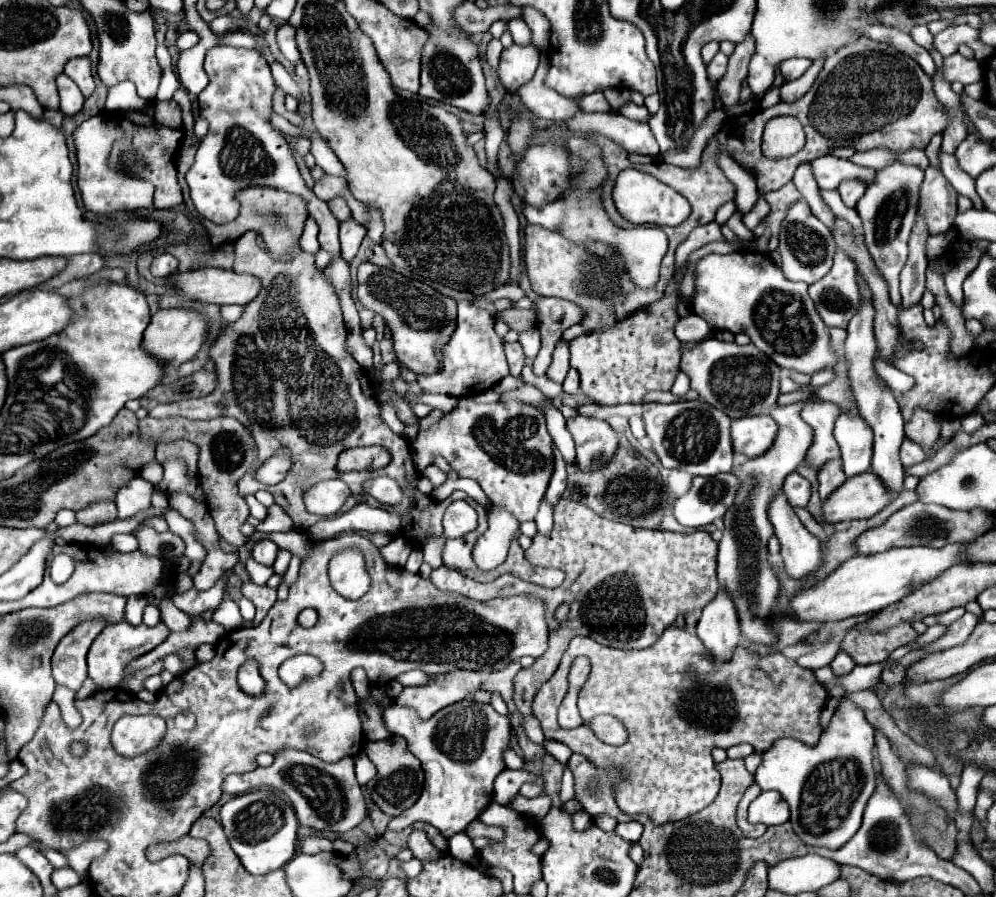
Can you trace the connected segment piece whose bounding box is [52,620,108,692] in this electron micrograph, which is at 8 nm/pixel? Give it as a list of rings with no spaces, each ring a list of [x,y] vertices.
[[[106,620],[82,622],[62,642],[56,646],[52,656],[52,674],[56,684],[68,686],[70,690],[80,690],[82,682],[88,678],[86,674],[86,654],[94,638],[106,628]]]

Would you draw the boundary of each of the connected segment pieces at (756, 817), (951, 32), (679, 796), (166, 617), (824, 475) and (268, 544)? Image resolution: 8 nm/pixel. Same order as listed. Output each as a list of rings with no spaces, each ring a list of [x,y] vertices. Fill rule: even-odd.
[[[762,792],[748,808],[748,820],[762,822],[766,826],[784,824],[790,818],[788,802],[778,792]]]
[[[950,26],[934,36],[934,44],[940,54],[954,54],[958,44],[968,44],[968,36],[978,36],[978,30],[974,30],[972,26]]]
[[[666,628],[660,640],[644,650],[616,650],[586,636],[572,638],[568,650],[562,656],[562,664],[534,696],[532,712],[540,720],[546,738],[566,744],[572,752],[586,756],[602,770],[616,770],[622,774],[618,780],[614,780],[614,796],[622,812],[646,812],[656,824],[664,824],[700,812],[716,798],[720,790],[720,776],[716,776],[712,764],[712,748],[730,748],[748,742],[756,752],[764,752],[778,738],[796,738],[808,746],[814,746],[822,734],[820,712],[826,698],[828,692],[816,680],[816,676],[780,652],[760,654],[736,646],[730,660],[718,660],[706,650],[696,634],[690,634],[686,628]],[[578,654],[588,654],[592,662],[590,676],[578,694],[582,726],[564,730],[558,726],[556,716],[568,688],[568,668]],[[598,714],[610,714],[618,718],[628,732],[628,742],[622,746],[600,742],[590,728],[590,720]]]
[[[166,596],[160,602],[160,612],[162,612],[162,622],[170,628],[170,630],[184,630],[190,624],[190,616],[186,616],[184,612],[180,612],[172,600]]]
[[[834,460],[826,466],[822,466],[822,470],[818,470],[818,494],[822,500],[828,498],[828,494],[832,494],[838,484],[842,484],[846,480],[844,472],[842,472],[842,460]]]
[[[260,540],[252,548],[252,558],[264,566],[272,566],[276,560],[276,554],[278,554],[278,546],[272,540]]]

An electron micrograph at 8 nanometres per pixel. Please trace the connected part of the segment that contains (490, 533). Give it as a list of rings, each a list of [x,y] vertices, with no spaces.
[[[490,506],[488,510],[488,530],[474,544],[474,562],[480,570],[494,570],[506,560],[512,536],[518,532],[520,522],[508,510],[500,506]]]

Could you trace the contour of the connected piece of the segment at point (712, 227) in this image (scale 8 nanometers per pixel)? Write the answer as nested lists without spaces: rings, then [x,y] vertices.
[[[710,222],[706,226],[698,226],[690,232],[690,236],[676,248],[676,274],[682,274],[684,270],[684,264],[688,262],[688,256],[702,248],[704,244],[710,244],[710,242],[718,242],[718,240],[724,240],[722,232],[720,232],[720,226],[716,222]]]

